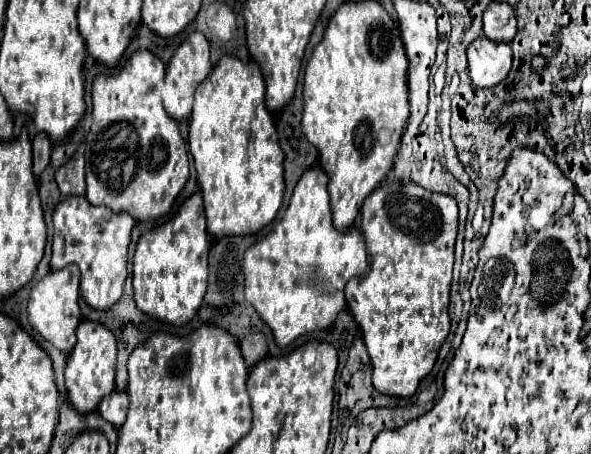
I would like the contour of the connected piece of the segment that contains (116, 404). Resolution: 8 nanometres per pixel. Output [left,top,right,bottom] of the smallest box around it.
[99,393,129,427]

